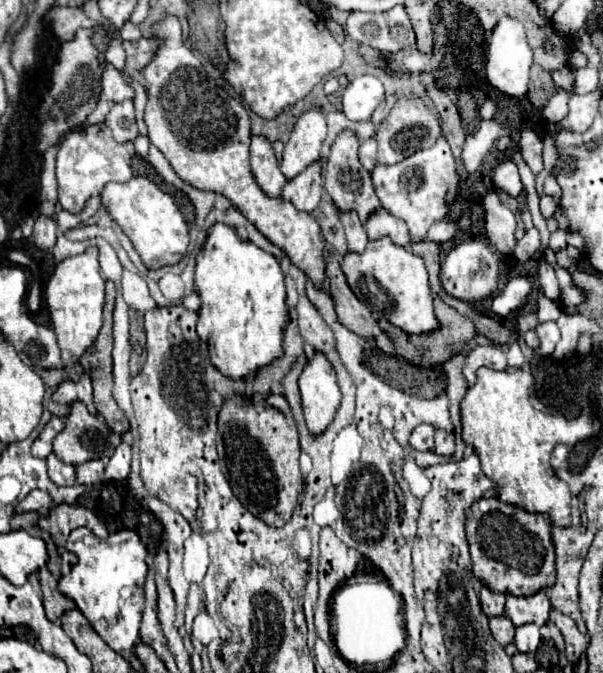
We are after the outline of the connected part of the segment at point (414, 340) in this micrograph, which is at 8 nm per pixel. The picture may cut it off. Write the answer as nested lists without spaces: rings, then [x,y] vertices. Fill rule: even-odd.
[[[439,296],[433,298],[433,306],[435,306],[435,316],[437,316],[437,320],[441,324],[441,328],[437,328],[437,332],[427,332],[427,334],[421,334],[421,336],[413,336],[413,334],[401,332],[401,328],[393,328],[393,324],[389,324],[385,318],[379,320],[381,328],[387,332],[389,340],[395,346],[395,354],[409,360],[409,362],[413,362],[413,364],[417,364],[417,366],[423,366],[423,368],[437,366],[437,364],[449,360],[451,356],[459,354],[465,348],[465,344],[475,336],[473,322],[469,318],[461,316],[455,308],[447,306]]]

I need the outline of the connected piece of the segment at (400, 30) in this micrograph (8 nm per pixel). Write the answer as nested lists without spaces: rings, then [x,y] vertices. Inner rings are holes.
[[[403,6],[387,12],[351,12],[345,32],[359,44],[367,44],[381,52],[399,52],[415,46],[415,32]]]

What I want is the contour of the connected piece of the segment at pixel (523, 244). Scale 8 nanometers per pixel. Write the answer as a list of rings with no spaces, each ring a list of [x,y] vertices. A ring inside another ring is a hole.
[[[531,228],[525,232],[525,236],[521,240],[517,240],[513,254],[517,256],[519,262],[527,262],[529,258],[533,258],[537,248],[539,248],[539,232],[537,232],[537,228]]]

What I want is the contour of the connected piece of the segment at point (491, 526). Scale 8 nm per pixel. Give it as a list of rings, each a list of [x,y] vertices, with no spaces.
[[[481,498],[471,506],[467,540],[473,574],[493,592],[531,596],[555,584],[555,544],[551,538],[551,520],[547,516],[529,514],[499,498]]]

